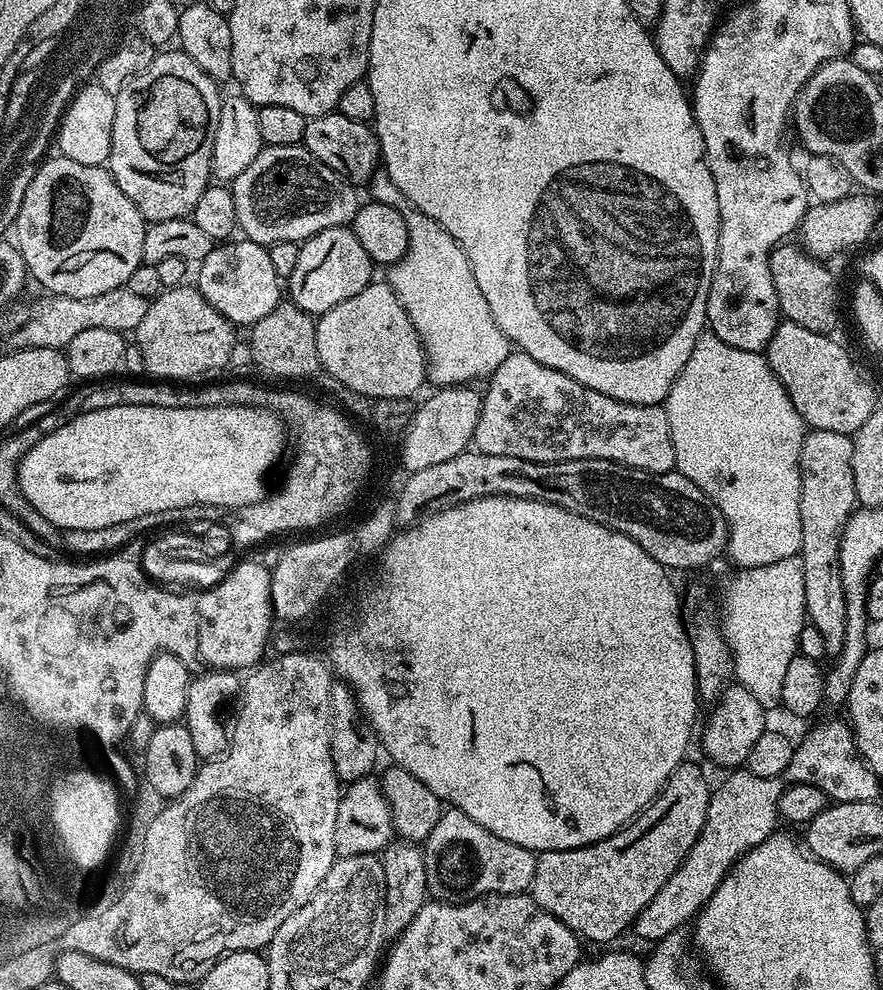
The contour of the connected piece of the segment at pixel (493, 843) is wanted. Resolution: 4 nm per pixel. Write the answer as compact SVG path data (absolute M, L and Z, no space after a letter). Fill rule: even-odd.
M457 808L441 811L438 826L430 830L422 847L428 895L436 902L464 904L479 896L524 894L534 882L537 853L490 834L490 830L478 826L474 818L466 818Z

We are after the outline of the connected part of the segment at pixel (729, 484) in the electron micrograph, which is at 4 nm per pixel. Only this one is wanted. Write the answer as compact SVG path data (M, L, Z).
M705 330L700 333L698 342L694 342L694 350L690 350L690 358L686 358L686 366L682 366L678 378L672 383L672 389L668 391L667 400L662 406L666 410L666 418L670 422L670 442L674 446L674 458L676 459L675 471L690 478L690 482L694 482L694 486L703 490L714 501L716 509L724 516L724 521L728 523L726 556L736 563L735 567L741 569L770 566L770 562L780 562L782 558L797 555L802 542L800 451L806 435L806 425L804 419L798 414L798 410L794 410L794 402L790 402L790 394L786 394L782 382L778 382L774 370L768 365L767 355L726 346L726 342L722 342L722 338L715 336L711 330Z

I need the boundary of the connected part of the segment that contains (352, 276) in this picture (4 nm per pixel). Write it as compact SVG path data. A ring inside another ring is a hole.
M351 227L331 228L314 234L300 244L298 262L294 262L294 274L286 277L286 292L291 303L297 304L303 312L318 318L326 310L354 298L367 285L373 283L374 265L362 250L362 242L353 234Z

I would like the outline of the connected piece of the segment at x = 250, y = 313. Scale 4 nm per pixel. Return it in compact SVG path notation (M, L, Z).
M247 238L217 243L212 252L199 261L198 268L198 287L202 298L206 298L206 302L210 302L210 306L214 306L214 310L234 326L257 324L282 303L282 277L274 274L270 254L263 244L255 244Z

